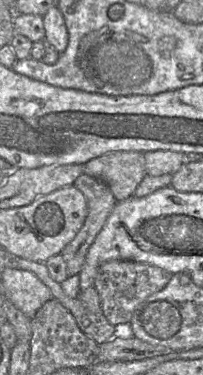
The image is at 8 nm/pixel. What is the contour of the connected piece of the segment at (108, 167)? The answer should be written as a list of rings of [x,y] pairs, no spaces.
[[[111,151],[86,162],[83,172],[106,183],[117,202],[123,201],[133,196],[146,175],[144,153]]]

